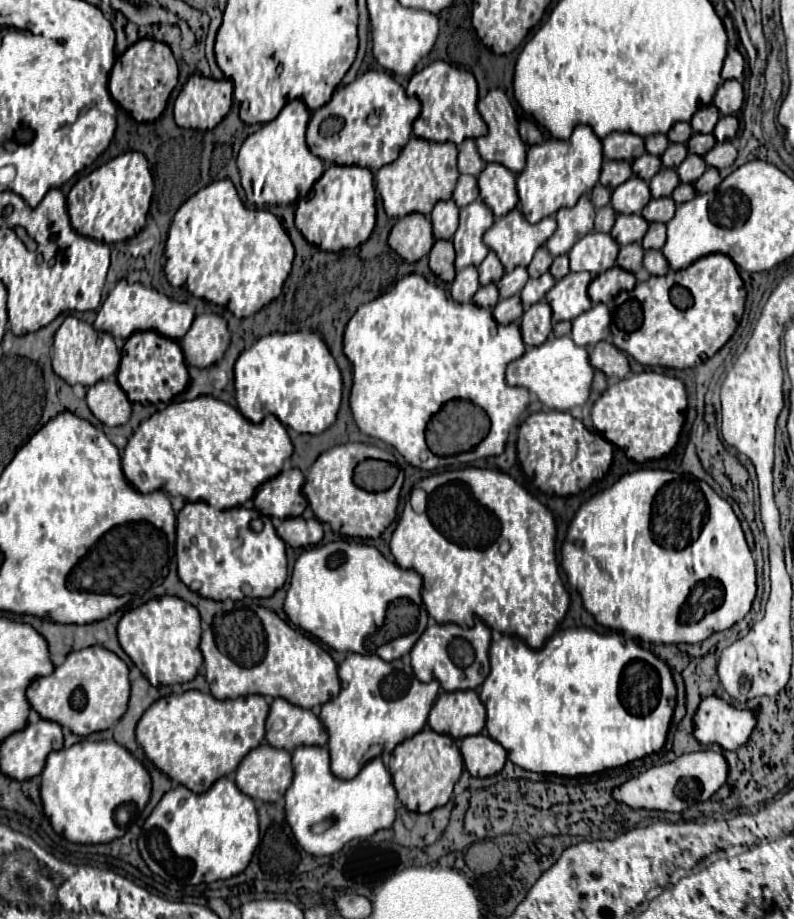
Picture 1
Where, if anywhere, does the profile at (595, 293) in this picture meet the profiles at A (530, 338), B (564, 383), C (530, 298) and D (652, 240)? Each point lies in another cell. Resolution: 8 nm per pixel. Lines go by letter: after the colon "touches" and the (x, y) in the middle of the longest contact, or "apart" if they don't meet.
A: apart
B: apart
C: apart
D: apart

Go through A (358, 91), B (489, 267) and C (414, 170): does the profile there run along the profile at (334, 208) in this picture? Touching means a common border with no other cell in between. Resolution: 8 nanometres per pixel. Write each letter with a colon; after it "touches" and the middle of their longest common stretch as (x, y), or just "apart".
A: touches (353, 165)
B: apart
C: touches (374, 184)

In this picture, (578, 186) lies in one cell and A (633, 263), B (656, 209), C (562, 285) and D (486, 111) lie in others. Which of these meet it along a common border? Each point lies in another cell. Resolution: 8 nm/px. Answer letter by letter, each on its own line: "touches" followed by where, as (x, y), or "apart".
A: apart
B: apart
C: apart
D: touches (526, 162)

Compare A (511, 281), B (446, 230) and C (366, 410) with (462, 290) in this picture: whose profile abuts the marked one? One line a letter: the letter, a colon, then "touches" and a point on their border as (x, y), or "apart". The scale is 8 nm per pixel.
A: apart
B: apart
C: touches (455, 300)

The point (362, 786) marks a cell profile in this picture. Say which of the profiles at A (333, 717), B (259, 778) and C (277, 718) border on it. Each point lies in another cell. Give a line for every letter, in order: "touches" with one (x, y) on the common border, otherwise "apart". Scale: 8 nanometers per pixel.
A: touches (335, 774)
B: touches (292, 776)
C: touches (308, 745)

